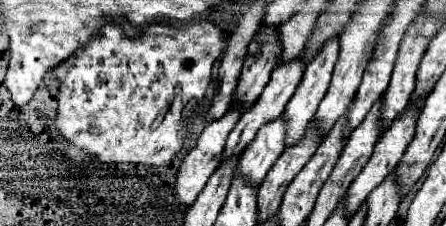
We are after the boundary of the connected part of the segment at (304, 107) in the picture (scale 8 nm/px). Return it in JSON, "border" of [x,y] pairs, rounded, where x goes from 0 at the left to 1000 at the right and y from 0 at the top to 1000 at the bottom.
{"border":[[[742,173],[733,181],[733,199],[724,199],[720,235],[688,288],[679,323],[679,358],[670,367],[670,394],[661,394],[639,482],[639,518],[643,518],[639,650],[666,642],[679,615],[688,553],[706,518],[715,447],[733,412],[756,252],[760,252],[760,173]]]}

